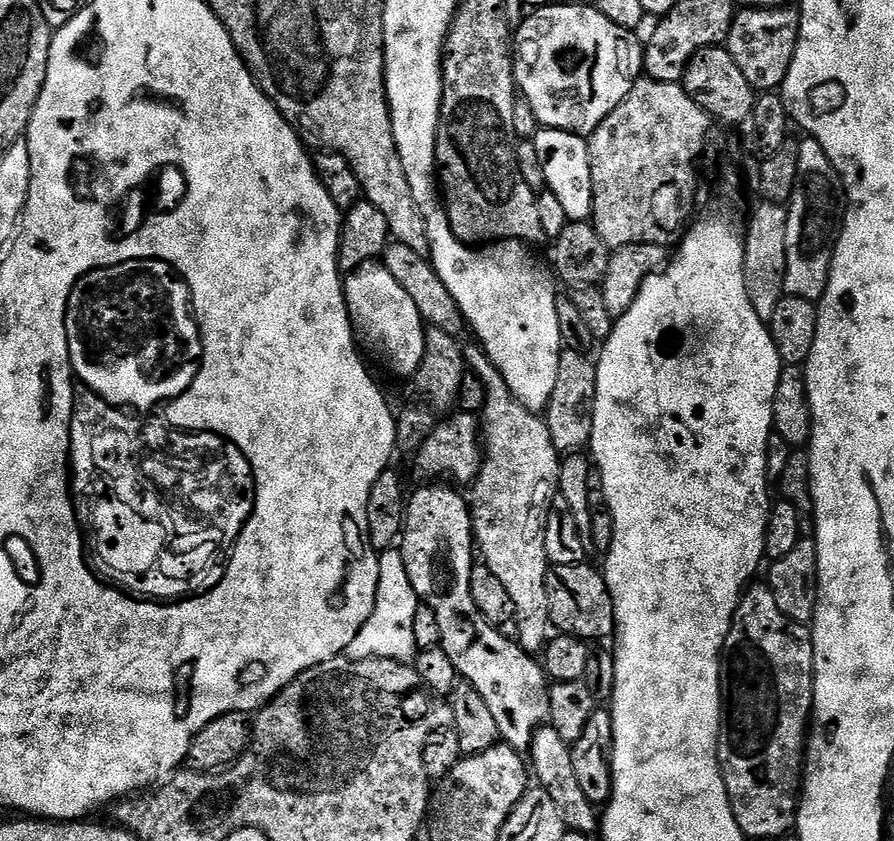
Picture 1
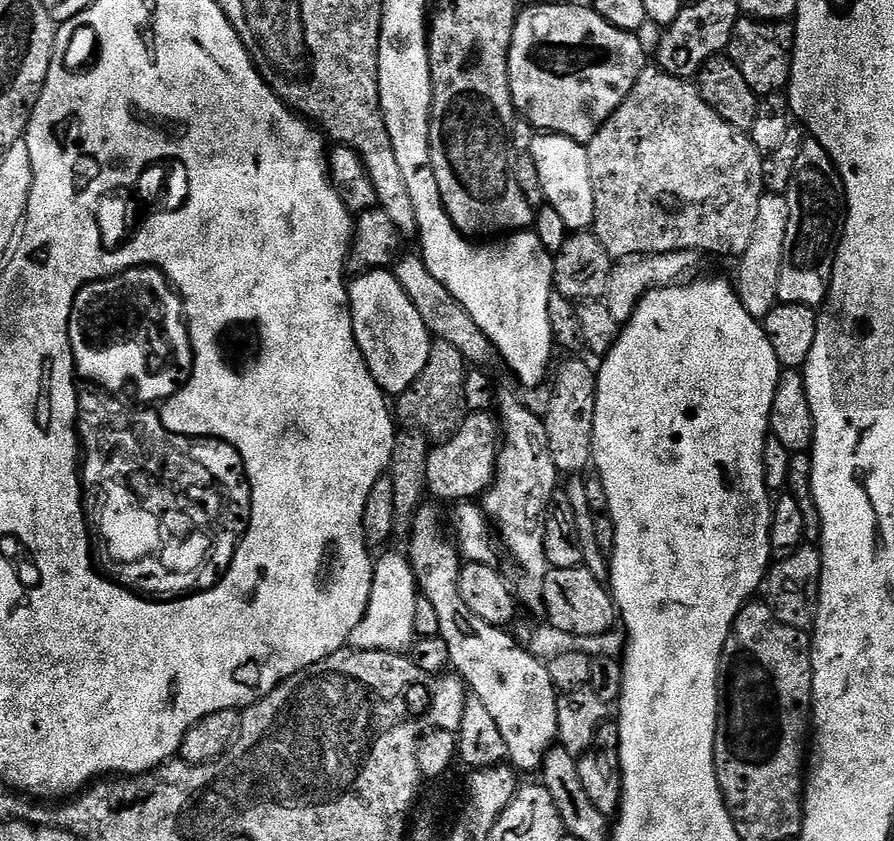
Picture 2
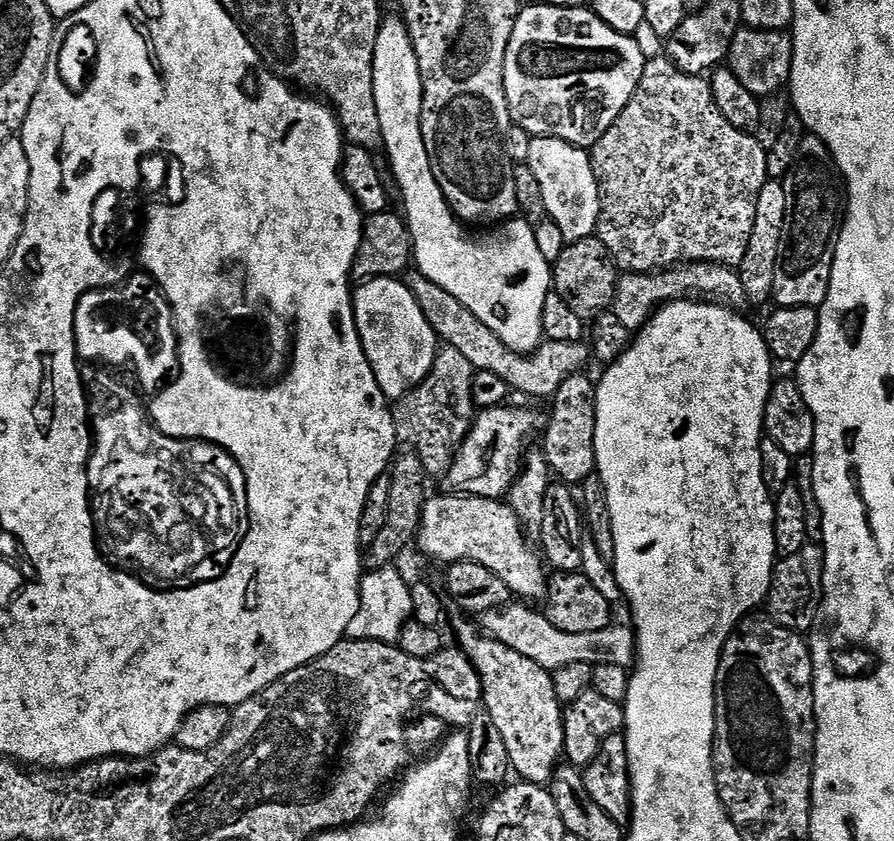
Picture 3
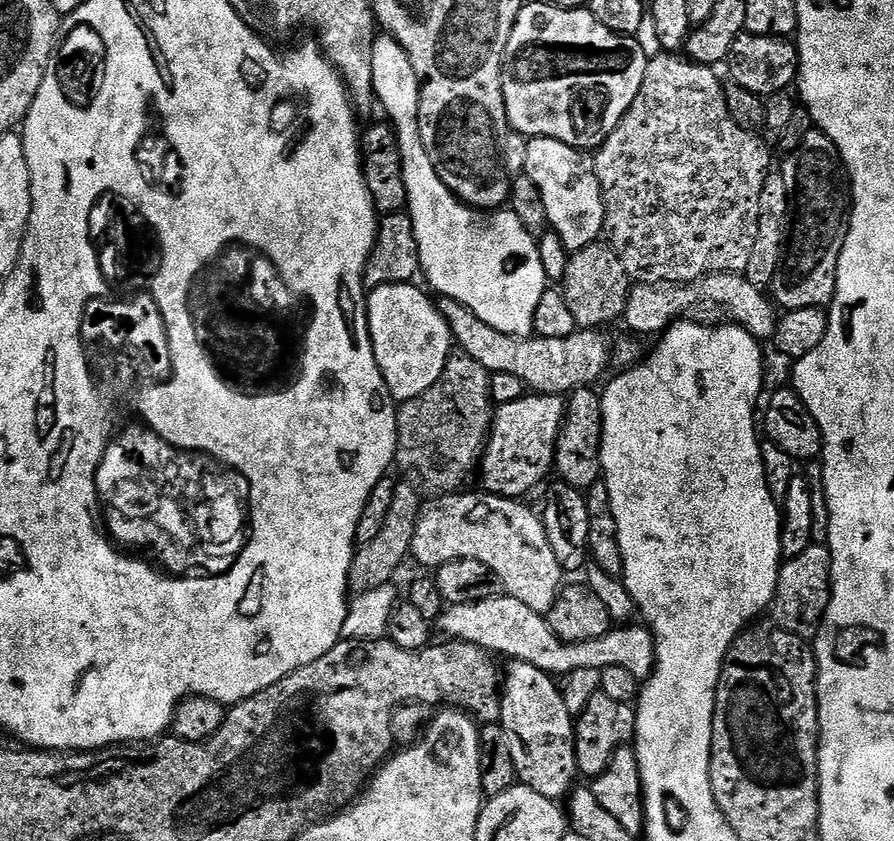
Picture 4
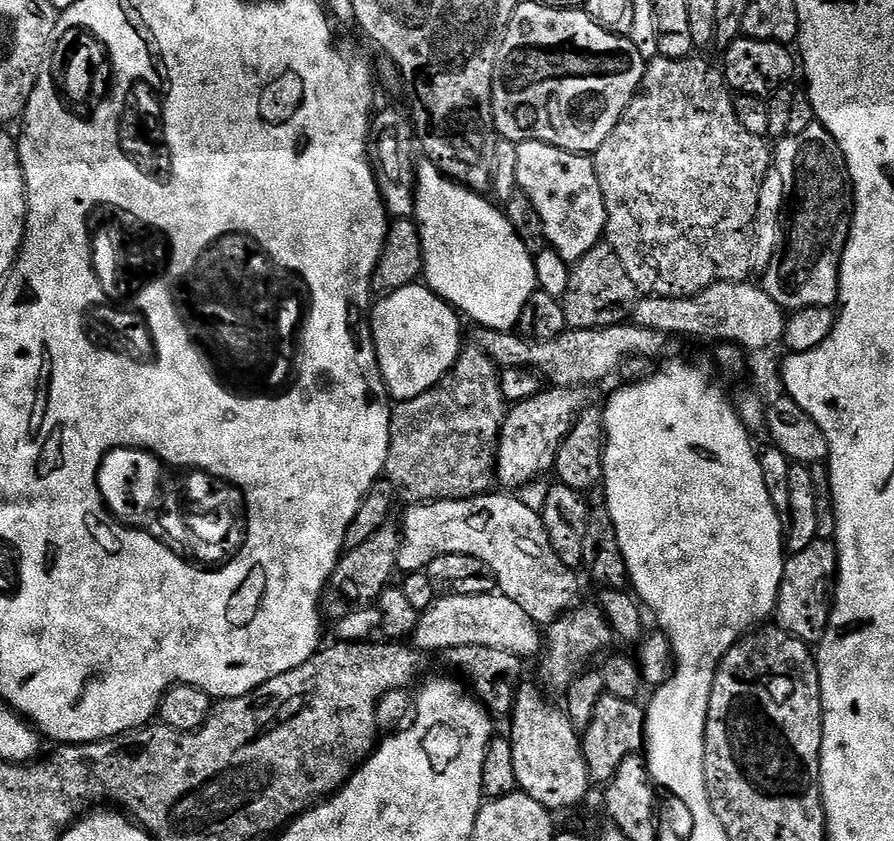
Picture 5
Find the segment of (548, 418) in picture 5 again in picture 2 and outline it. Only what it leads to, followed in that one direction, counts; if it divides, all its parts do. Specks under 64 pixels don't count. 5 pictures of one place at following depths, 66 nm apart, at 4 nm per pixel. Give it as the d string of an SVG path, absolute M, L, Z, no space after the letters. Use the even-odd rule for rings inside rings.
M469 412L457 432L429 451L428 492L436 495L437 501L472 502L483 497L496 478L496 459L501 447L502 433L497 417L492 412Z

